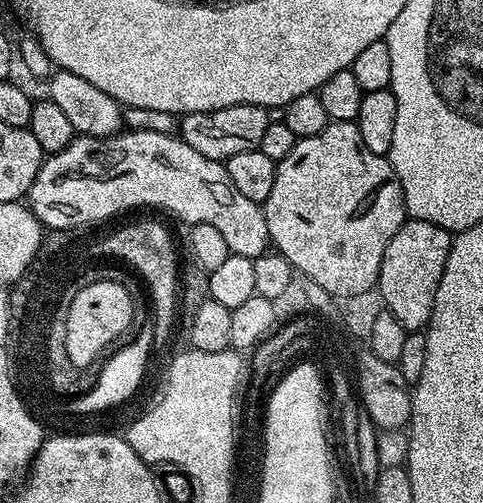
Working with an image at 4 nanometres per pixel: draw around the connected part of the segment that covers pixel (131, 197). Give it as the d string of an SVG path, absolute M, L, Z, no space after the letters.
M126 129L109 138L92 138L86 134L74 137L67 148L48 155L42 161L31 188L35 188L37 196L45 196L45 202L49 200L49 204L51 200L75 200L73 204L63 206L79 206L79 218L90 218L94 224L100 224L104 218L113 218L124 210L133 210L136 206L154 206L157 210L166 210L182 218L185 224L215 224L223 240L227 240L230 254L256 259L271 246L262 203L247 200L247 196L243 196L243 192L231 184L231 176L227 176L224 162L202 156L191 148L191 144L171 134Z

